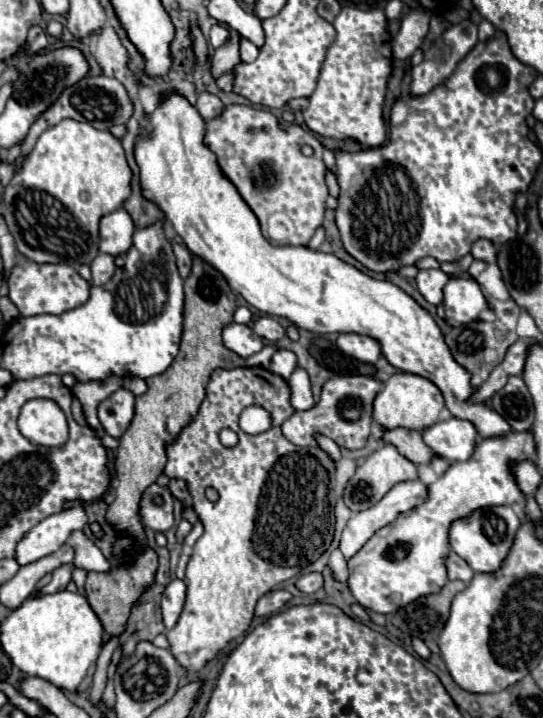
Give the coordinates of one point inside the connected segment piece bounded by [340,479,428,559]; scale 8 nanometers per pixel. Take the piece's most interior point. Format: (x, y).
(402, 497)

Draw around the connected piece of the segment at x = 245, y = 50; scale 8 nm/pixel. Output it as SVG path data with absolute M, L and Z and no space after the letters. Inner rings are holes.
M240 37L240 58L242 62L251 63L259 55L259 49L248 39Z

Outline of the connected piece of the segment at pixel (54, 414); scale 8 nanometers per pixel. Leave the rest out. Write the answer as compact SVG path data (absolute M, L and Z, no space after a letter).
M48 399L27 401L18 415L20 433L34 445L64 447L68 439L68 423L58 405Z

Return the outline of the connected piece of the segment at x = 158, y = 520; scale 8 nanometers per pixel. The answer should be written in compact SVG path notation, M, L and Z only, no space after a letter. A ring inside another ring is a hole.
M152 483L140 499L138 515L142 523L154 531L168 531L174 525L174 511L172 511L172 493L168 487L160 487Z

